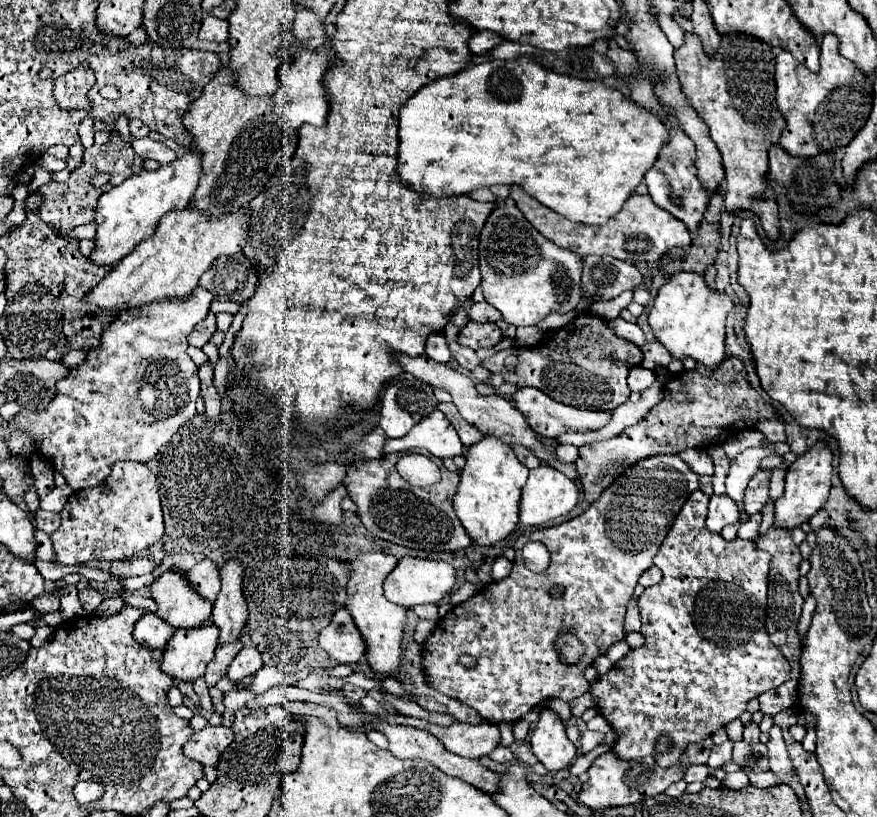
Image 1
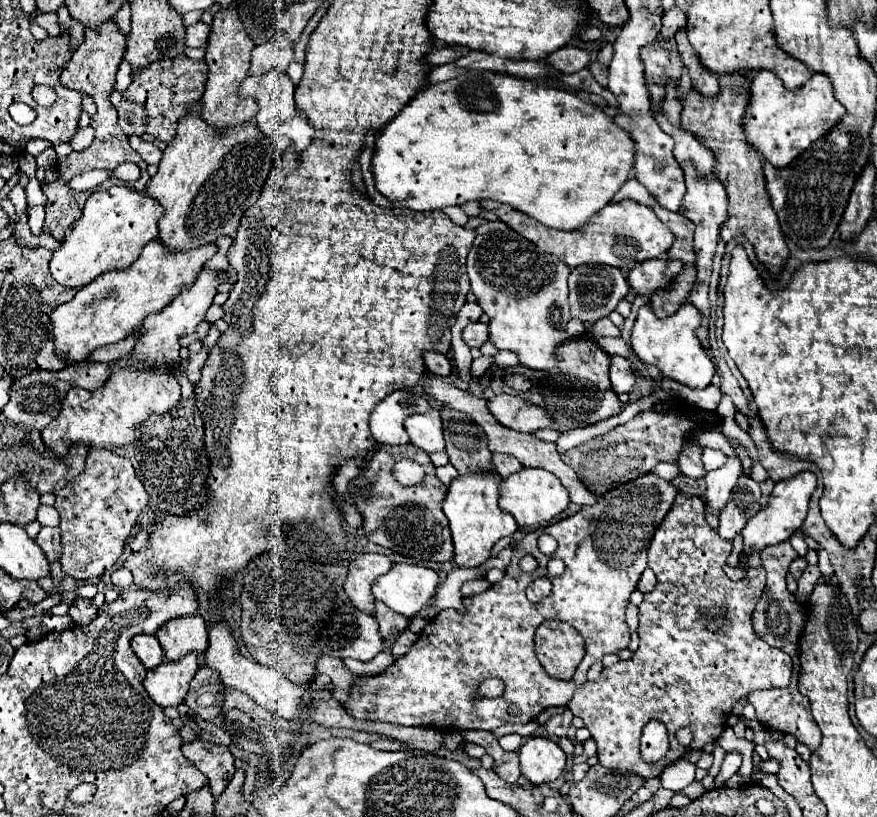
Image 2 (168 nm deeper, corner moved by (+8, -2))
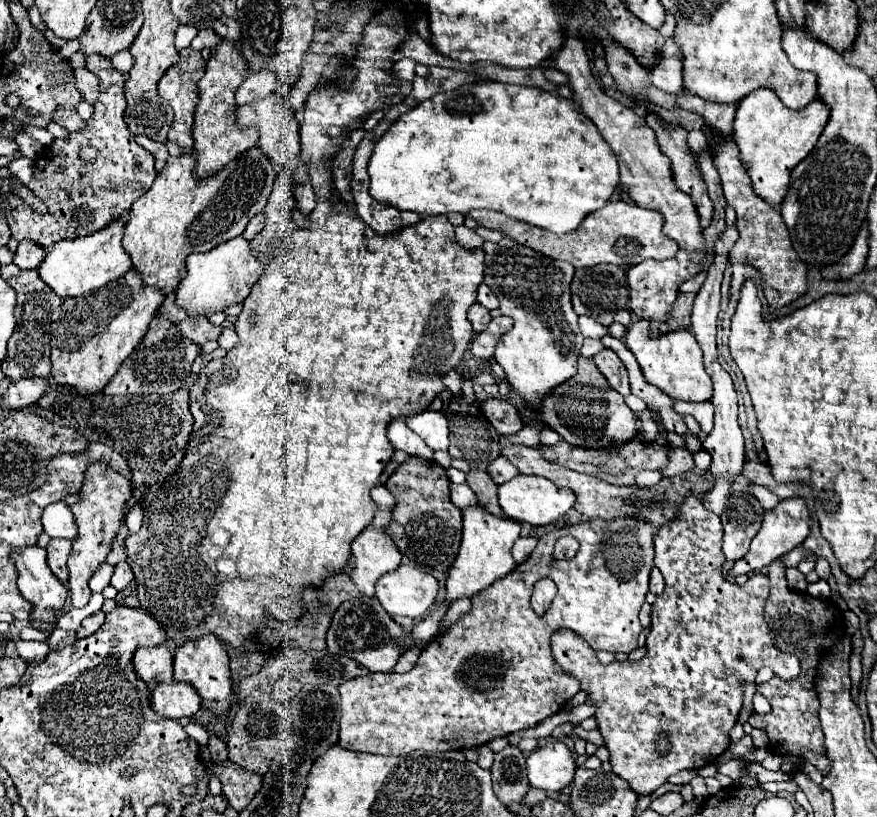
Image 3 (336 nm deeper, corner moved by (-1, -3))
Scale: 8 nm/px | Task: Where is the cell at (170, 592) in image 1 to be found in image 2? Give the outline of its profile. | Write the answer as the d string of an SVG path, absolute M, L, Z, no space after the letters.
M185 616L167 622L161 630L157 630L157 640L165 650L165 660L181 660L181 656L189 652L203 652L209 646L209 634L201 616Z

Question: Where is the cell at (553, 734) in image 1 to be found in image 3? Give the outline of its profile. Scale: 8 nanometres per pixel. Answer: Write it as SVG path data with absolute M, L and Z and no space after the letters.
M562 741L546 743L530 753L526 759L528 779L532 787L544 791L560 791L574 779L576 763L570 749Z

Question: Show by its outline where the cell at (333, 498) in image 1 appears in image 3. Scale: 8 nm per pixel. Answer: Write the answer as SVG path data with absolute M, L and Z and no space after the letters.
M422 411L418 415L412 415L406 419L406 425L418 433L426 445L434 451L446 451L450 445L448 421L442 411Z

